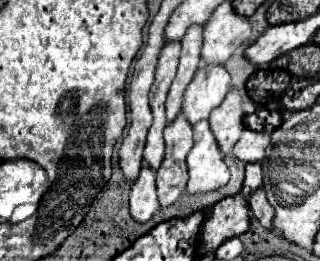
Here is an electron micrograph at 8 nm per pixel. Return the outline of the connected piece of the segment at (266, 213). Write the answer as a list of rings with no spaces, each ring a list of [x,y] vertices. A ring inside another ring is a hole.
[[[263,189],[251,193],[251,197],[249,197],[249,207],[251,207],[253,215],[259,219],[259,223],[261,223],[265,229],[273,229],[271,223],[273,223],[275,211],[273,211],[273,207],[269,205],[269,201],[267,201]]]

